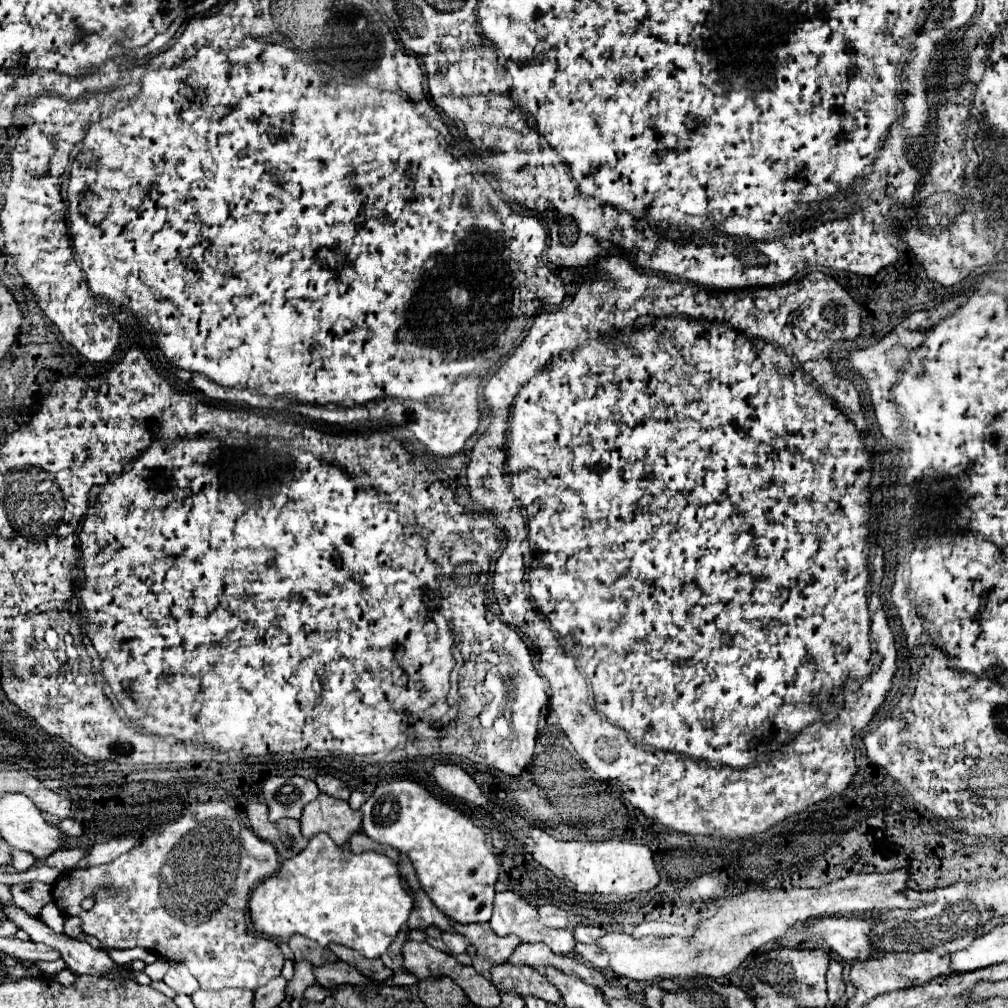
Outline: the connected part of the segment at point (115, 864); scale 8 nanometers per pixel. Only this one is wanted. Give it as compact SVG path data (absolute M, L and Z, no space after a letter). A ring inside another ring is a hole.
M210 800L210 802L204 802L204 804L198 804L194 808L188 810L186 816L182 816L180 820L176 820L174 824L166 826L162 832L158 834L152 834L148 836L140 846L134 846L134 850L122 854L120 858L108 862L108 864L100 864L100 866L92 866L92 868L74 868L72 872L68 874L60 874L60 878L56 880L54 884L54 890L52 890L52 896L54 896L54 902L56 906L68 914L68 916L80 916L82 918L82 928L86 934L98 938L102 942L102 946L108 946L108 948L146 948L166 960L182 960L190 966L190 972L192 976L200 982L200 988L202 990L220 990L220 988L248 988L248 990L256 990L258 986L264 986L268 980L280 976L282 972L282 964L284 964L284 956L280 952L280 948L276 944L272 944L270 940L266 938L258 938L254 936L250 930L248 930L248 924L246 924L246 916L248 916L248 900L250 900L250 894L252 890L264 882L266 878L274 876L278 872L278 854L274 850L272 844L260 840L238 816L238 812L222 802L222 800ZM104 884L114 884L116 888L122 888L122 892L118 896L110 896L108 892L96 892L100 886ZM88 896L94 896L94 906L90 910L84 910L82 908L82 900L88 898Z

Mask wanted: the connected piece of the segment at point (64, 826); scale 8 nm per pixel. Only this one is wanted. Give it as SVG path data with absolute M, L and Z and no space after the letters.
M44 814L44 818L48 818L64 836L80 836L82 834L82 828L80 828L80 824L76 822L76 820L72 820L72 818L64 818L64 820L56 820L56 818L52 818L52 816L48 816L48 814Z

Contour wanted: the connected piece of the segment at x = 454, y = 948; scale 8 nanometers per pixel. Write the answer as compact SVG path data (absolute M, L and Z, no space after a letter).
M456 932L442 934L442 940L444 940L446 948L448 948L452 954L464 954L464 952L468 950L468 946L472 944L470 938L466 938L464 934L456 934Z

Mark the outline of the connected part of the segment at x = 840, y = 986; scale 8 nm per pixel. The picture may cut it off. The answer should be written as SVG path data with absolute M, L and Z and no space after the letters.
M830 962L826 981L830 1006L836 1006L840 1002L840 998L844 998L844 980L842 980L842 964L840 962Z

